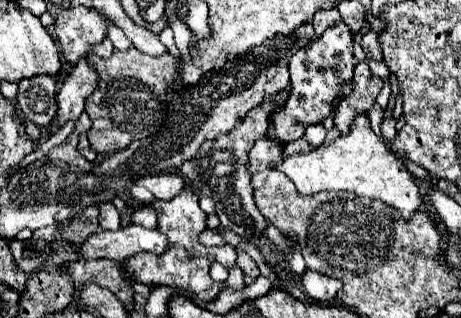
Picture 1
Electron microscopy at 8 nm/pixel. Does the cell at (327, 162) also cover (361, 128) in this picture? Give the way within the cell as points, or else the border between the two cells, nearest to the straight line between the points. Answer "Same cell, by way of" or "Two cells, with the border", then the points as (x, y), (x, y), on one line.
Same cell, by way of (353, 155)

